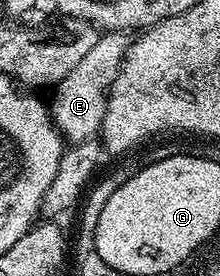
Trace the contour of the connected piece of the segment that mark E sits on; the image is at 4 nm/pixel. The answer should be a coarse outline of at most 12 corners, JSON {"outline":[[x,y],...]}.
{"outline":[[105,31],[51,92],[69,144],[101,134],[130,39]]}

